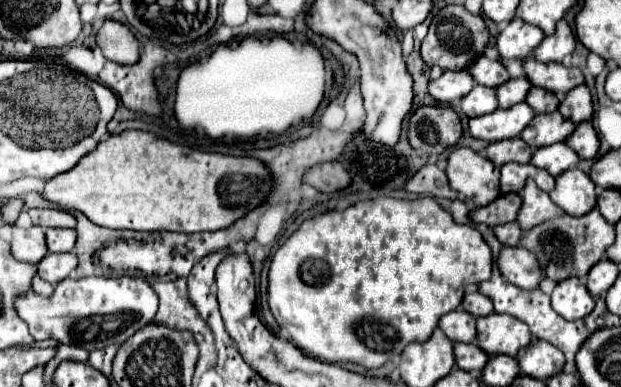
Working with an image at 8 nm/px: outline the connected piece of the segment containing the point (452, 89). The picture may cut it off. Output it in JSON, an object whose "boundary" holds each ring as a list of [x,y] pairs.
{"boundary":[[[445,70],[437,80],[429,80],[427,90],[439,102],[453,102],[473,88],[473,78],[467,70]]]}

